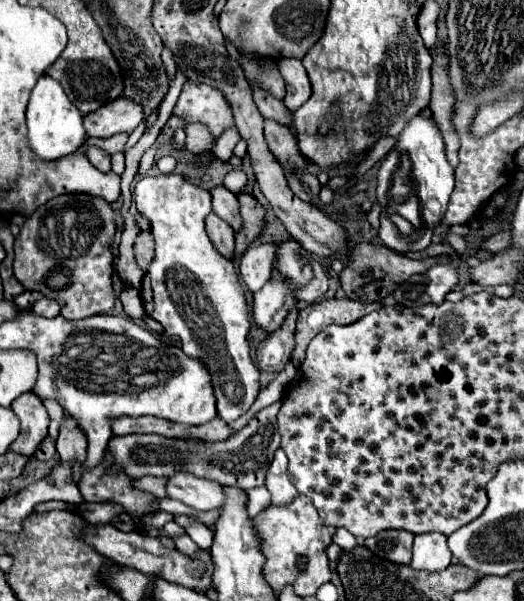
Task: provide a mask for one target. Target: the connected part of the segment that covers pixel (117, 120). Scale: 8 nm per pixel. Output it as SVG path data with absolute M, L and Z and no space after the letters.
M117 98L107 106L95 110L95 114L83 116L87 136L111 138L115 134L131 134L143 122L143 106L129 100Z

